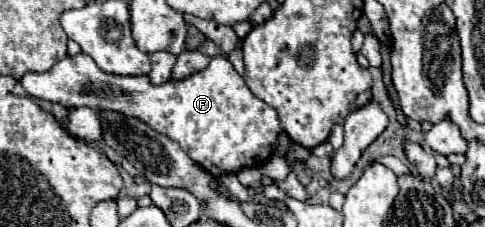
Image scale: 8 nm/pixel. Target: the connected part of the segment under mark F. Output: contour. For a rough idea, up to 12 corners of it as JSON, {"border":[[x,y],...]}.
{"border":[[88,55],[24,75],[30,97],[138,117],[214,177],[282,133],[228,57],[156,87]]}

